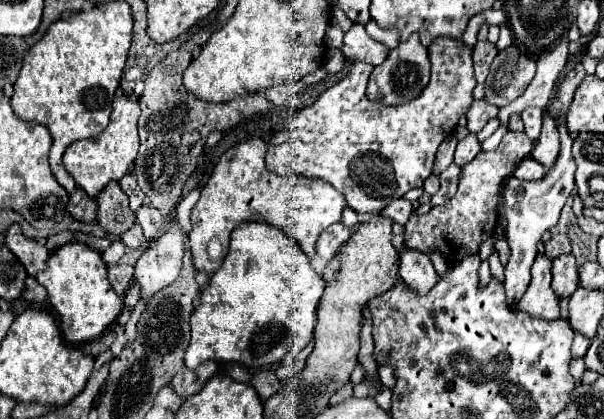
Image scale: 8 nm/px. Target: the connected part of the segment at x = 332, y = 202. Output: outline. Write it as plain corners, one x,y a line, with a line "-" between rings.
259,137
249,139
245,143
239,143
231,147
215,165
207,185
201,189
201,199
191,211
191,233
189,233
189,247
193,253
193,263
199,271
205,271
207,275
213,275
229,249
229,235
231,231
241,223
241,221
263,221
269,225
275,225
283,229
291,241
301,247
307,257
315,255
315,241
325,231
329,225
337,223
341,219
345,205
345,197
333,189
327,181
313,181
313,177
301,177
301,175
275,175
265,167
265,153
267,153
267,143

